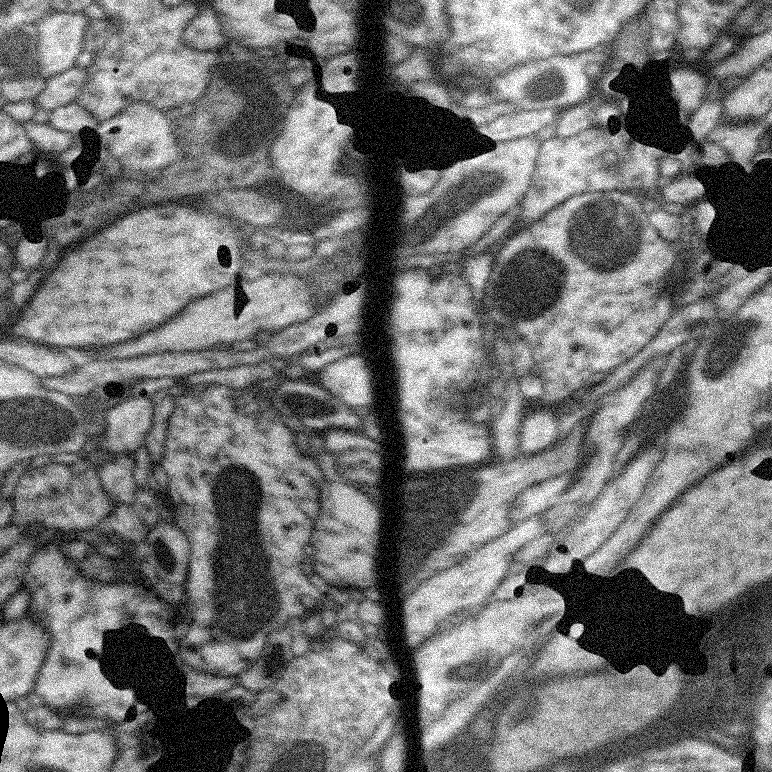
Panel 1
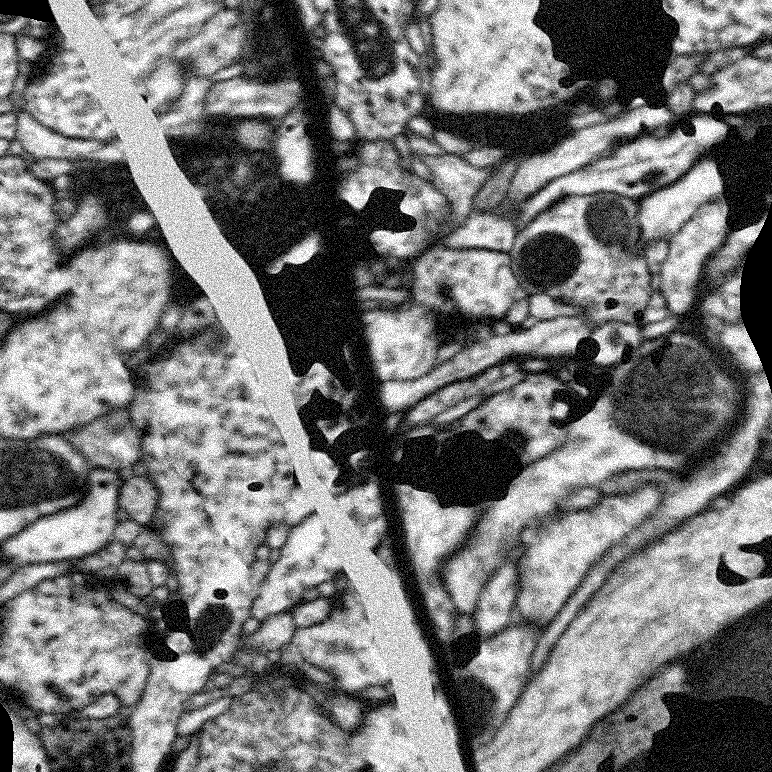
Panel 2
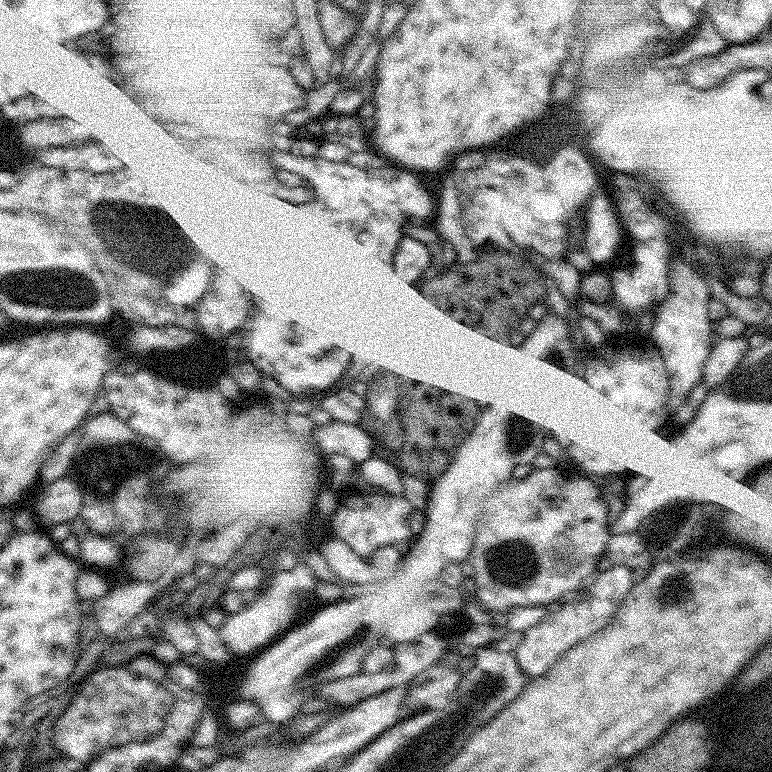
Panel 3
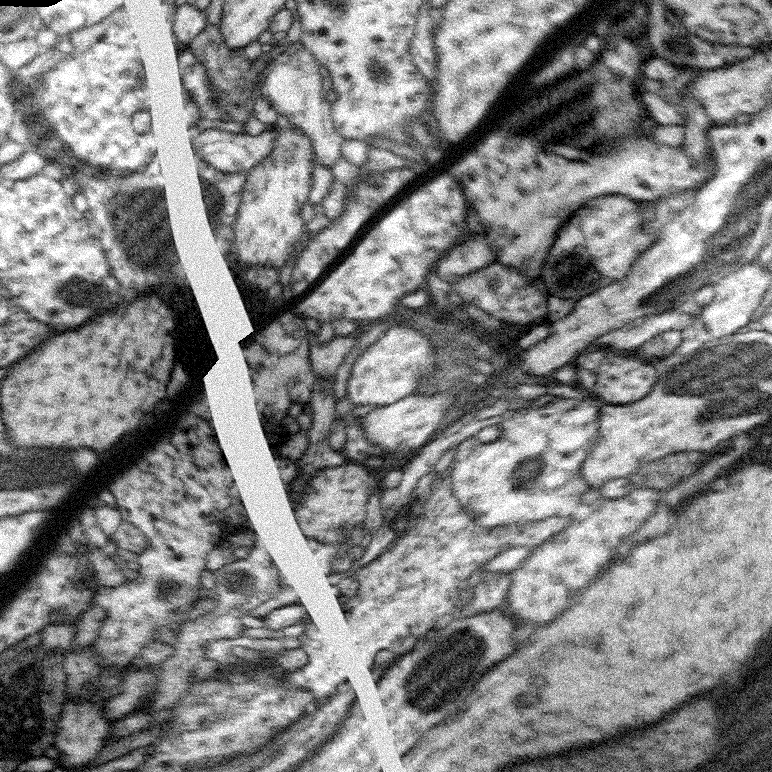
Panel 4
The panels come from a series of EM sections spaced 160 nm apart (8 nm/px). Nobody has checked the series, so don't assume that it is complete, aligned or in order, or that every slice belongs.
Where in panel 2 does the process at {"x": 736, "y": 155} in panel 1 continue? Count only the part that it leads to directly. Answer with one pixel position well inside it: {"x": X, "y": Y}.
{"x": 691, "y": 246}

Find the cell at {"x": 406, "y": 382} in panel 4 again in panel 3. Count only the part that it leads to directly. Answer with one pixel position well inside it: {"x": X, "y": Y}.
{"x": 344, "y": 405}

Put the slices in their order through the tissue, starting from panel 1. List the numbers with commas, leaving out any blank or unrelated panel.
1, 2, 4, 3

